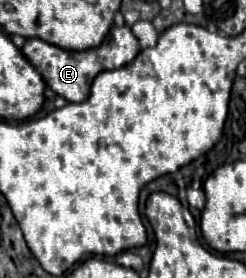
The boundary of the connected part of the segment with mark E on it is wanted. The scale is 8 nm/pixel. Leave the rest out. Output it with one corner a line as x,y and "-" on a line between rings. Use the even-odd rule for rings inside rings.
113,25
109,35
103,39
103,43
95,49
87,49
87,51
67,51
61,49
57,45
51,45
43,39
27,39
27,43
23,45
23,55
29,59
29,63
33,63
33,67
37,67
39,75
43,77
43,81
61,97
65,97
71,103
81,103
89,97
89,87
93,83
93,79
105,71
105,69
117,69
123,67
125,63
131,63
137,53
141,51
135,35
131,33
131,29
127,25
117,27

